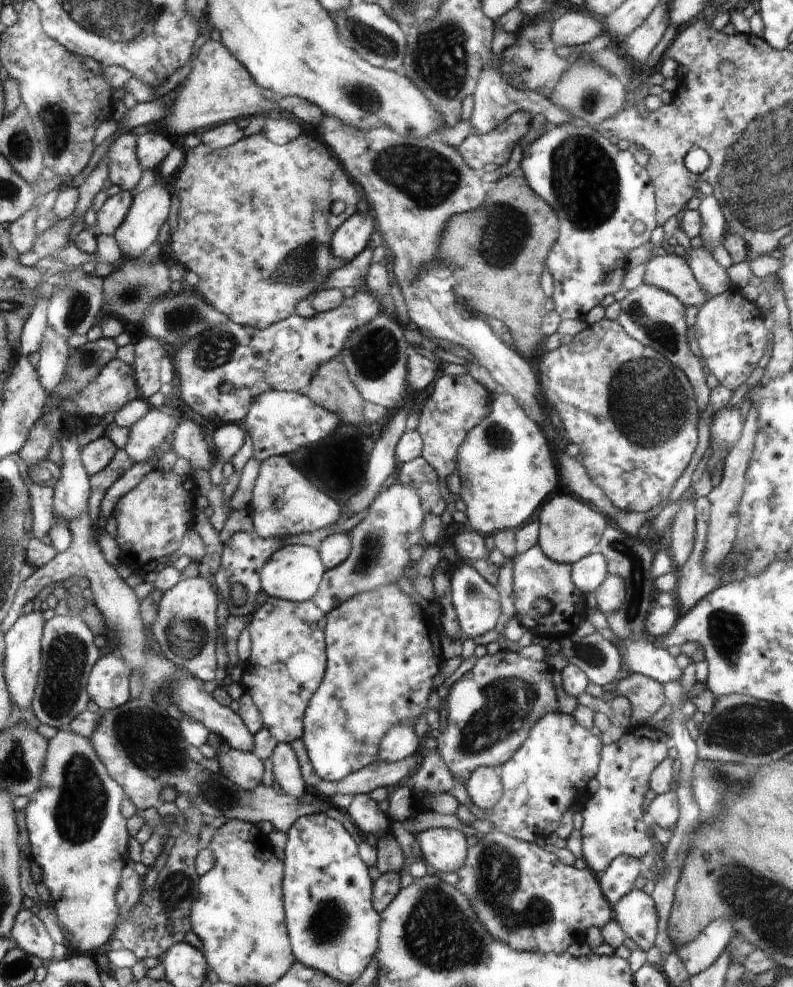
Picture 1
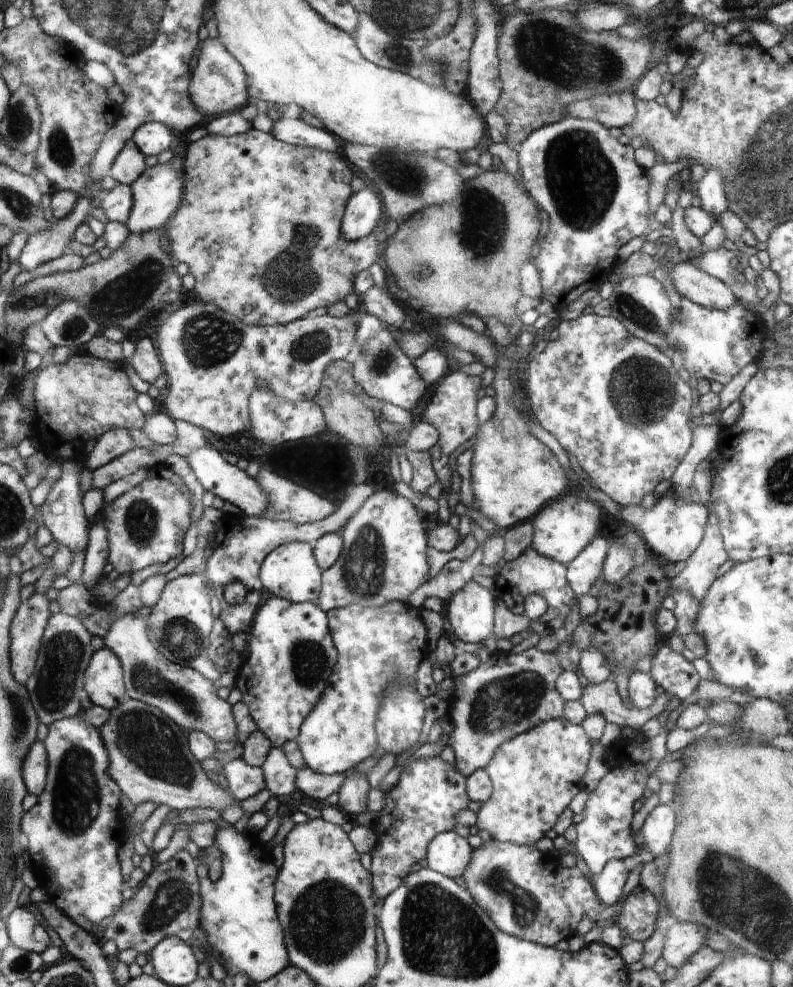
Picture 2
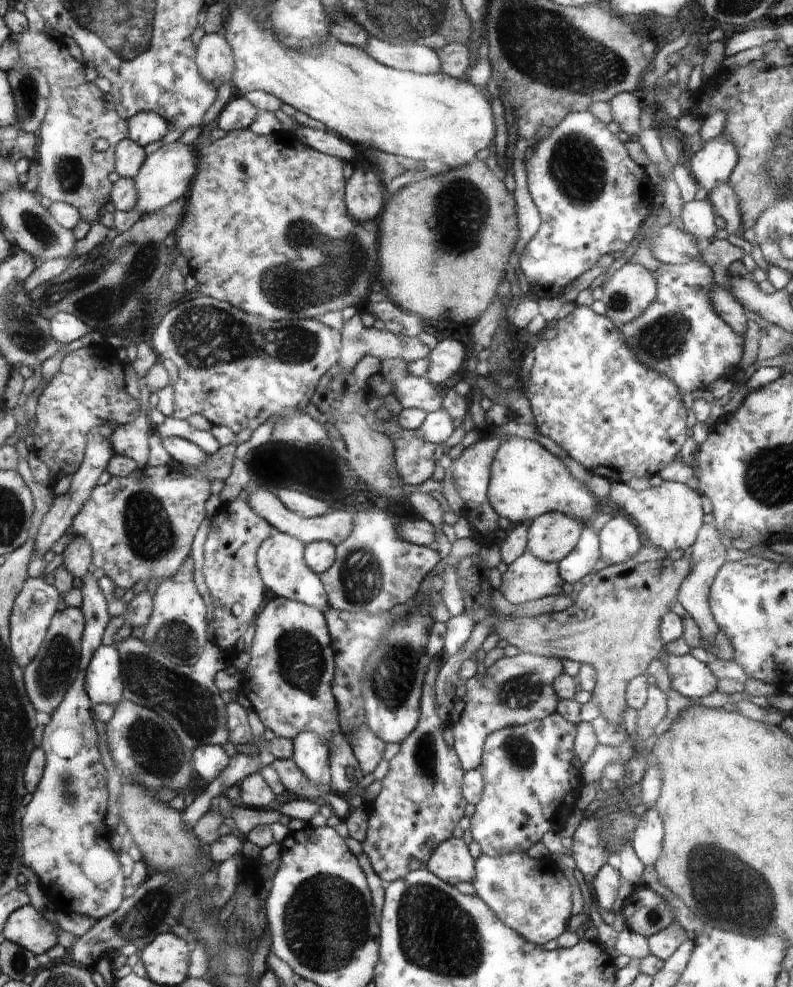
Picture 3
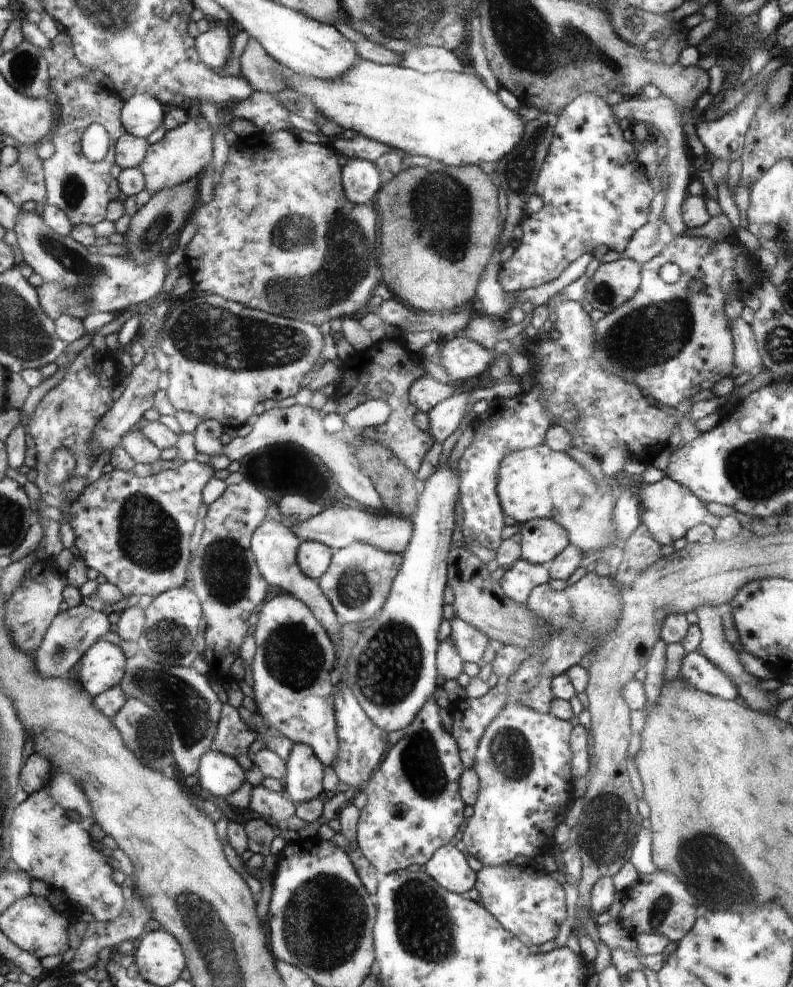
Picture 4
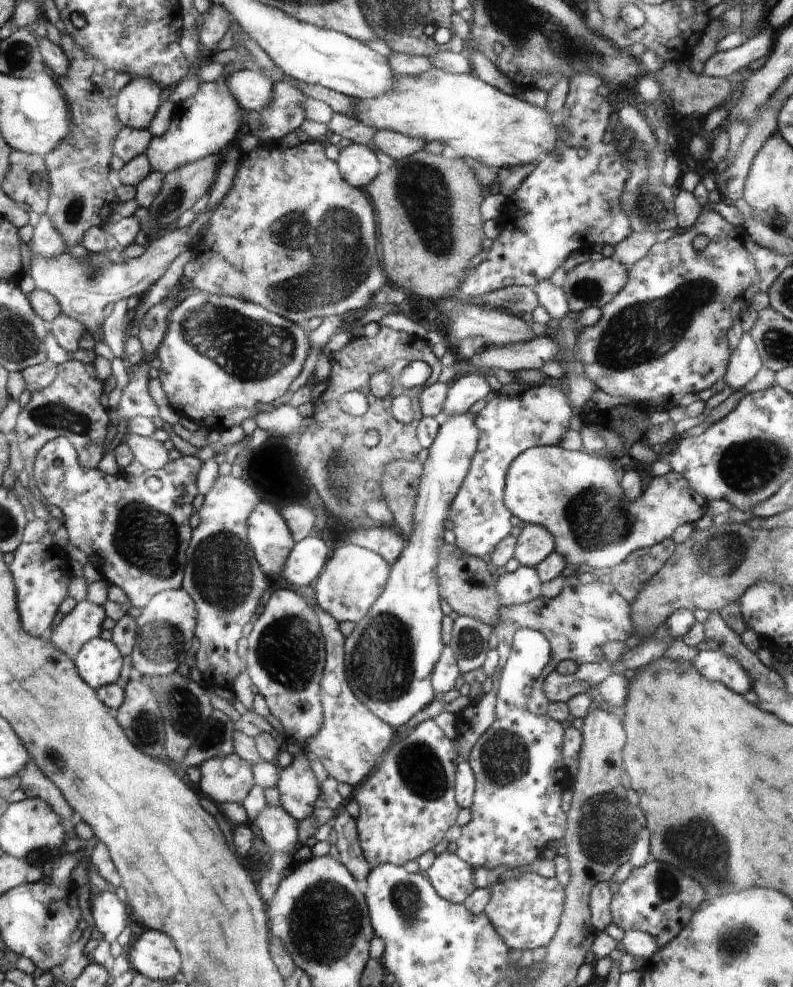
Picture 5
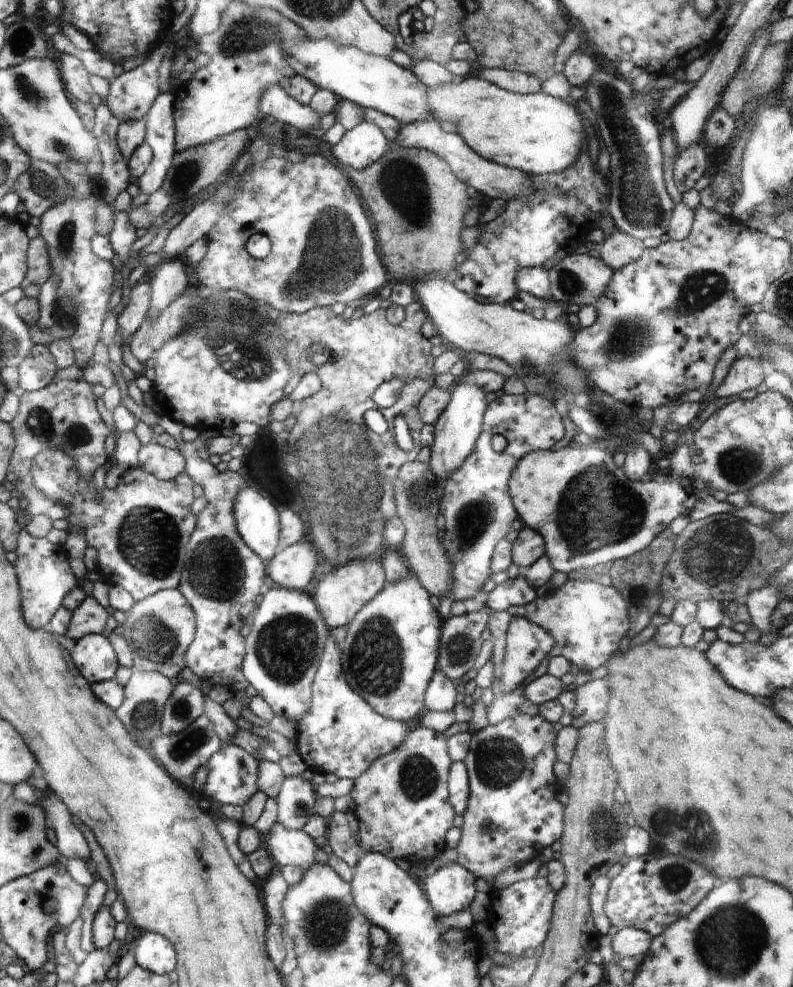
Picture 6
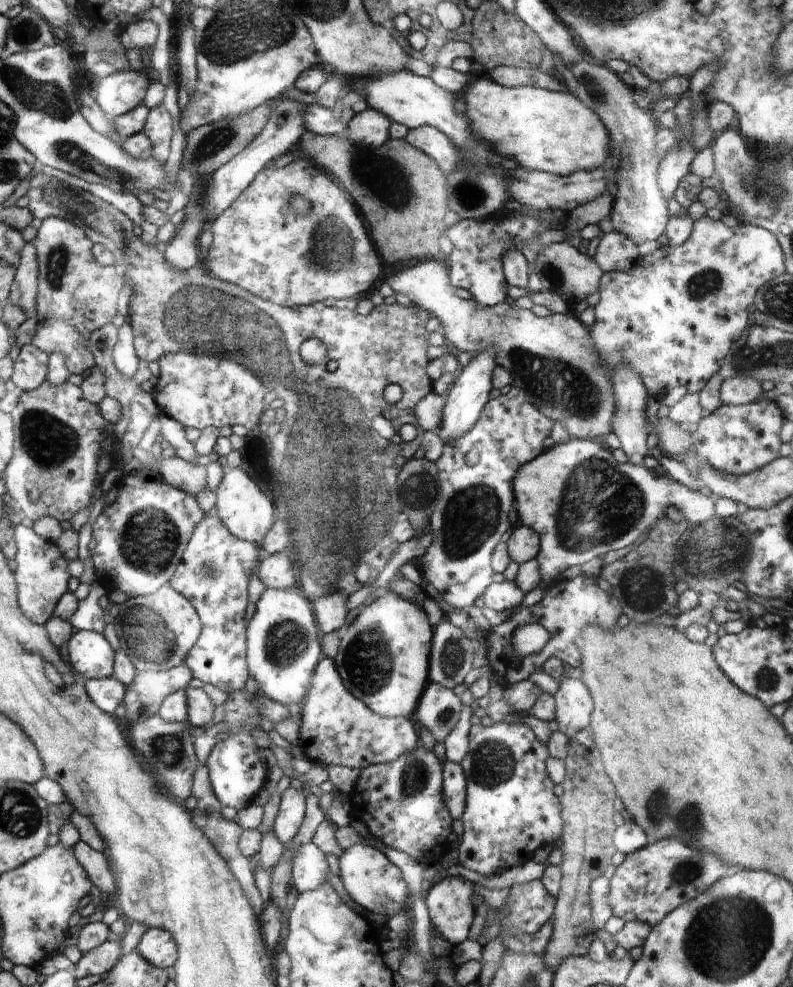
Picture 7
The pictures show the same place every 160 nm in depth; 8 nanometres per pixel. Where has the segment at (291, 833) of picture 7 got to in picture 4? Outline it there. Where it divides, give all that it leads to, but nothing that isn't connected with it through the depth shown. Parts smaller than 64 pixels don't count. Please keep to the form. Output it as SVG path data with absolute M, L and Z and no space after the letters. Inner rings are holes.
M293 743L288 760L283 792L292 802L311 801L322 794L324 768L311 746Z

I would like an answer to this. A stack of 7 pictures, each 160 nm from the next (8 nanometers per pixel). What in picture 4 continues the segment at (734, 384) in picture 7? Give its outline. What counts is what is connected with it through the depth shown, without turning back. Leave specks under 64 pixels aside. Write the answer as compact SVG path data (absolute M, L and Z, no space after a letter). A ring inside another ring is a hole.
M738 317L733 320L732 330L735 333L735 361L742 373L747 372L756 376L764 370L760 353L757 349L755 334L751 325Z

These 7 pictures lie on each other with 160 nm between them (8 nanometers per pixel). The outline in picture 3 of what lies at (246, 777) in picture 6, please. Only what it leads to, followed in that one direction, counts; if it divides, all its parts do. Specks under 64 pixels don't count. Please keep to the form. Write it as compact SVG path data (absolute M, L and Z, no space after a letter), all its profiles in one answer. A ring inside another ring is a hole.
M204 745L191 752L196 772L202 778L202 784L213 781L228 766L229 757L221 746Z

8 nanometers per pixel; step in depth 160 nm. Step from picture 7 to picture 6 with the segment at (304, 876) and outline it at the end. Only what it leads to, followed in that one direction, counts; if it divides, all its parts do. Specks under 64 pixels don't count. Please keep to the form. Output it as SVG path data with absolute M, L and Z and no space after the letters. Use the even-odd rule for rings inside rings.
M278 822L263 837L264 846L276 862L277 867L302 866L304 871L314 863L314 852L318 848L306 832L285 829Z

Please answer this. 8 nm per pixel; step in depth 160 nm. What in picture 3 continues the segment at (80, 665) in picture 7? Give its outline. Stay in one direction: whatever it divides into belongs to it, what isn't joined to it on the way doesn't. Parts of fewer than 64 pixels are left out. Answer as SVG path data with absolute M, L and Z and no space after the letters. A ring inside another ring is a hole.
M114 644L100 645L90 659L85 685L92 702L116 706L124 699L126 686L116 649Z

